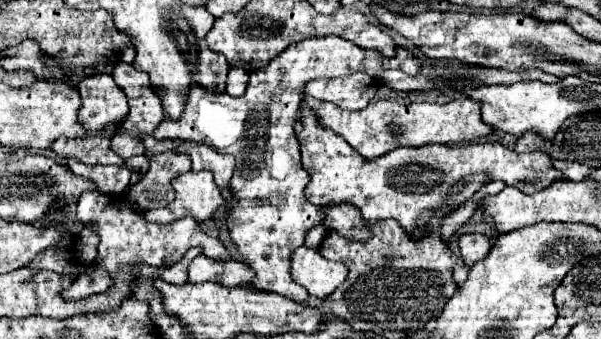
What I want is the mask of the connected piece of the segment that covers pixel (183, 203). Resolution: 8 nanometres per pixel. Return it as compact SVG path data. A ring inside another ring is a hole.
M186 172L173 179L171 184L176 196L168 206L154 210L154 222L166 224L184 216L204 222L226 202L214 184L212 172Z

